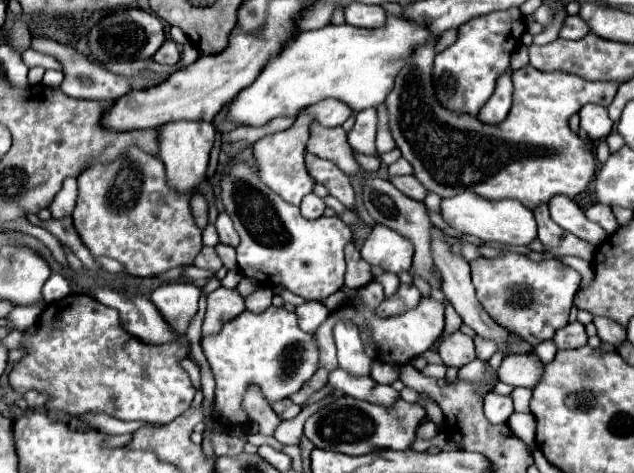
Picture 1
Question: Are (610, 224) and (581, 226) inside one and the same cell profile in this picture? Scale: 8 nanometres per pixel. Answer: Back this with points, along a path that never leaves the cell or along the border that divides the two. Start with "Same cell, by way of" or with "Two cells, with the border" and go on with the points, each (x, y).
Two cells, with the border (584, 207), (586, 216), (592, 222), (595, 222), (596, 224), (602, 226), (602, 228), (605, 228), (608, 231), (609, 235)

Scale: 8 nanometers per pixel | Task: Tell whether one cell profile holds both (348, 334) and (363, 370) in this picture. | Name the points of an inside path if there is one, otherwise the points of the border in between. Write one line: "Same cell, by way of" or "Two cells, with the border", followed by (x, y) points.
Same cell, by way of (351, 359)

